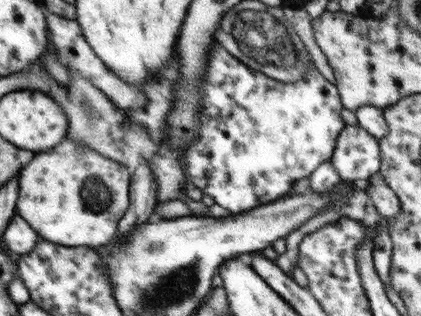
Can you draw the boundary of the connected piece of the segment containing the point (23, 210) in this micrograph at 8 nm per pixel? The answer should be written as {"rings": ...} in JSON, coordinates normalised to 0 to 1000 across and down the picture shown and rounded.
{"rings":[[[150,446],[116,484],[93,484],[45,554],[43,674],[90,750],[169,785],[230,785],[280,744],[280,699],[309,646],[314,544],[292,516]]]}

